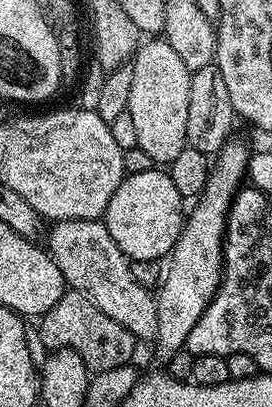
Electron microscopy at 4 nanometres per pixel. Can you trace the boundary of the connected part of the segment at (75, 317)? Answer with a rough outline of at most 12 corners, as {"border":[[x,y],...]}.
{"border":[[84,293],[39,318],[48,351],[101,373],[133,360],[136,337]]}

